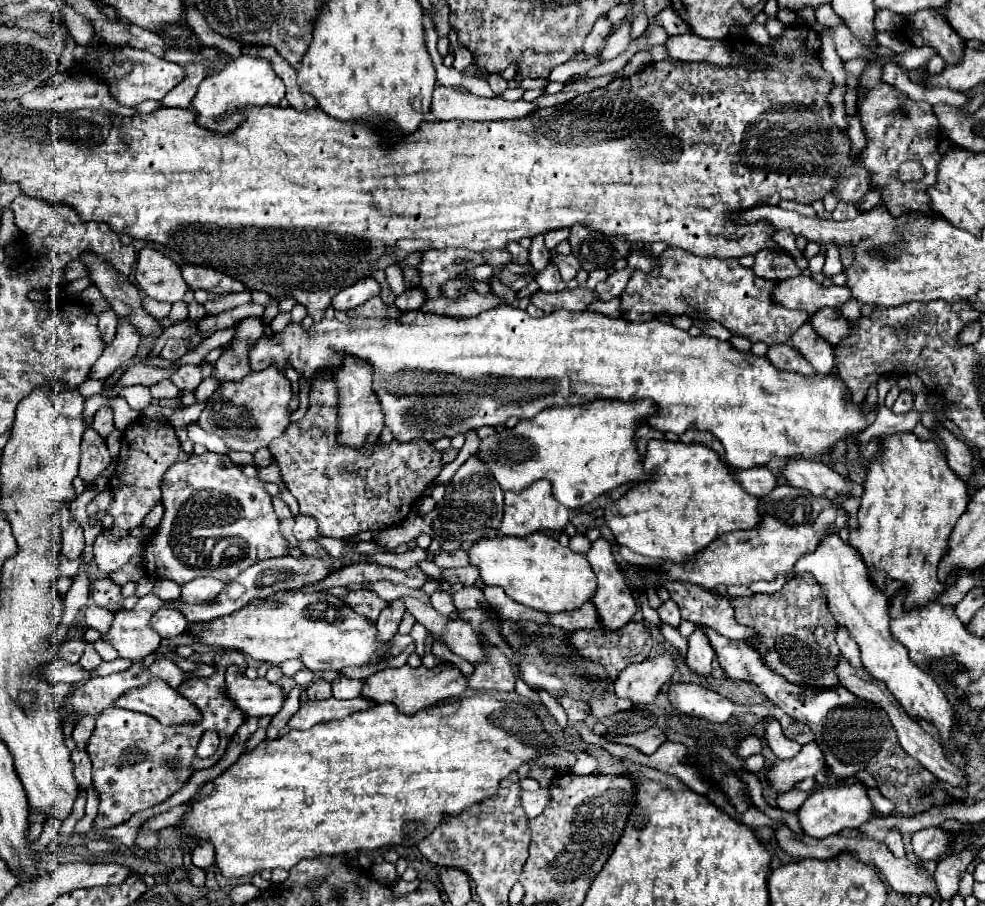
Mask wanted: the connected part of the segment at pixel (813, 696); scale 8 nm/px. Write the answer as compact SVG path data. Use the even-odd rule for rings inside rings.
M702 627L704 635L712 643L712 649L718 657L720 667L726 671L726 675L734 681L752 681L756 683L772 703L782 707L792 719L808 723L816 735L816 743L820 745L826 767L838 775L838 777L848 777L856 773L858 769L866 769L874 775L878 781L878 791L896 803L896 815L916 815L926 811L932 805L944 805L946 799L950 797L944 789L934 787L930 795L922 795L922 787L926 785L936 785L936 777L924 769L916 759L906 755L906 751L900 747L896 739L896 731L884 715L884 709L864 701L856 695L852 695L844 687L834 687L834 689L804 689L798 685L788 683L784 677L772 673L764 661L758 657L752 647L746 643L732 643L732 639L724 639L724 635L716 635L712 629Z

